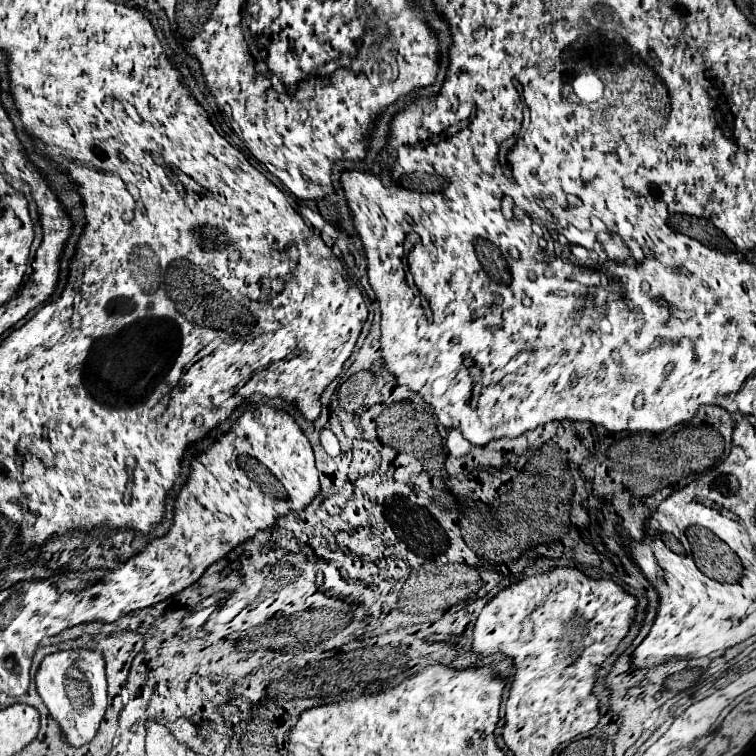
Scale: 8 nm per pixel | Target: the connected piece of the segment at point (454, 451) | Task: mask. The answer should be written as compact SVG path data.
M451 429L447 435L447 449L453 457L461 457L461 455L469 453L471 443L463 437L463 433L459 429Z

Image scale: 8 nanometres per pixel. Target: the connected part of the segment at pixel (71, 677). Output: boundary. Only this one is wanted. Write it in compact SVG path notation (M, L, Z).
M67 649L51 653L41 661L35 683L43 703L47 705L53 719L61 725L69 745L81 747L95 737L107 707L105 659L101 657L101 651Z

